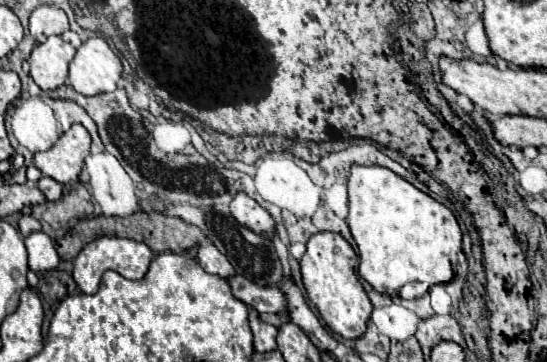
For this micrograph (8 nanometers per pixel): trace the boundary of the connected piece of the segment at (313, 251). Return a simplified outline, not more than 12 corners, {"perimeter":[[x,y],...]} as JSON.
{"perimeter":[[334,232],[300,260],[308,300],[342,338],[366,332],[372,304],[358,254]]}

